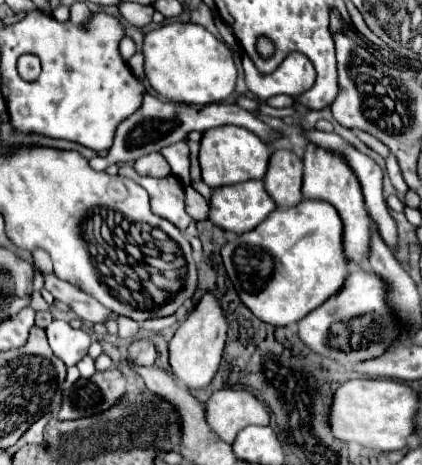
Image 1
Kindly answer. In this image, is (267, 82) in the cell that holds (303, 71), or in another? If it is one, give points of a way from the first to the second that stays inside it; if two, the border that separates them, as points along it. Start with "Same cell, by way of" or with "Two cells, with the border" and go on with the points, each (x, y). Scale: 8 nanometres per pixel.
Same cell, by way of (282, 87)

